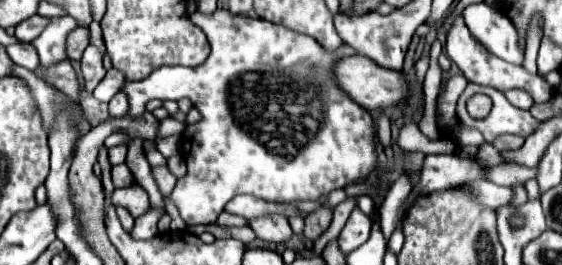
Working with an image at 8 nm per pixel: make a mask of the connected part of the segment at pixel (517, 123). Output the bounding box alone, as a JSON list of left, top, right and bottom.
[456,85,538,143]

